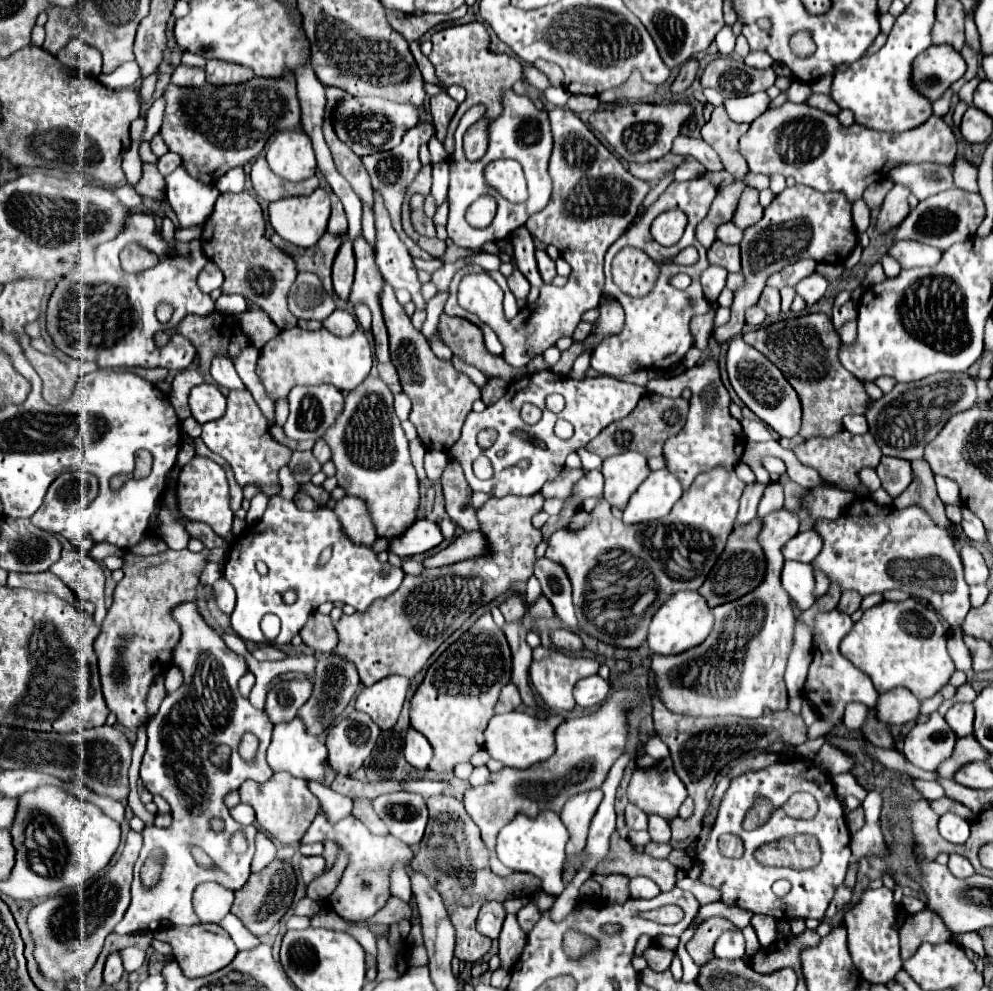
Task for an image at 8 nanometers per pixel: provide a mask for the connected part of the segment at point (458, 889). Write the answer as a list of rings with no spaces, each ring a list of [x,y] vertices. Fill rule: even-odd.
[[[438,795],[428,799],[428,825],[424,839],[420,841],[420,851],[416,853],[412,861],[412,869],[422,869],[428,873],[428,879],[440,895],[448,895],[448,911],[452,917],[452,923],[456,927],[456,957],[460,961],[476,963],[482,959],[488,951],[492,941],[488,937],[482,937],[478,931],[474,931],[474,921],[480,911],[480,907],[486,901],[494,899],[506,899],[510,895],[522,897],[534,895],[540,891],[540,879],[532,877],[530,873],[514,873],[510,877],[498,877],[490,871],[488,865],[488,851],[482,849],[480,829],[476,823],[468,817],[462,801],[458,801],[452,795]]]

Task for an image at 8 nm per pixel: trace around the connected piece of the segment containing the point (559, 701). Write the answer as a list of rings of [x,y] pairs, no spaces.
[[[536,647],[534,649],[534,659],[532,659],[532,667],[530,667],[530,679],[534,683],[536,693],[542,697],[544,705],[550,707],[556,713],[568,713],[570,709],[574,709],[574,697],[572,697],[572,689],[576,685],[578,679],[590,677],[598,673],[598,661],[594,657],[584,657],[584,655],[566,655],[560,653],[558,649],[546,649],[546,647]]]

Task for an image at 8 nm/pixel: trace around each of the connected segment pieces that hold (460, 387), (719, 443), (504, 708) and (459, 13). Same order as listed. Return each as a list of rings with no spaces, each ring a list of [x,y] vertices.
[[[390,285],[382,287],[380,307],[390,335],[390,355],[396,365],[402,381],[404,393],[412,401],[410,421],[418,429],[418,437],[422,439],[426,449],[448,451],[454,441],[458,441],[462,425],[472,411],[472,403],[480,399],[480,389],[462,373],[458,373],[450,361],[442,361],[430,349],[426,337],[414,329],[410,317],[404,313],[404,307],[396,301],[394,289]]]
[[[712,359],[704,361],[696,369],[686,369],[684,373],[680,373],[676,377],[654,379],[646,385],[648,391],[658,393],[658,395],[668,395],[668,397],[678,397],[686,387],[692,391],[688,421],[686,421],[684,429],[676,437],[670,437],[664,445],[666,467],[672,473],[676,473],[676,477],[680,477],[684,489],[688,489],[692,485],[692,481],[698,473],[714,469],[716,465],[734,467],[740,461],[740,457],[744,453],[744,445],[746,445],[740,421],[734,419],[728,411],[730,395],[728,395],[726,387],[722,385],[718,365]]]
[[[508,683],[500,693],[500,699],[496,703],[496,713],[508,713],[508,711],[516,711],[520,707],[522,707],[522,699],[518,695],[518,689],[512,683]]]
[[[462,5],[460,9],[452,11],[452,13],[422,13],[422,15],[408,15],[402,11],[386,11],[386,19],[390,23],[390,27],[394,31],[398,31],[408,43],[420,39],[428,29],[432,29],[434,25],[442,23],[442,21],[454,21],[466,15],[466,5]]]

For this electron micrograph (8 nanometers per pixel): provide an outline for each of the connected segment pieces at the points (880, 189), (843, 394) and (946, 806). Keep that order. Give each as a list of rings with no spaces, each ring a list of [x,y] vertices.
[[[884,179],[884,181],[876,181],[876,183],[872,183],[866,191],[864,191],[864,201],[866,201],[866,205],[868,205],[868,209],[870,211],[874,211],[874,209],[878,209],[880,205],[882,205],[882,201],[884,201],[884,197],[886,197],[886,193],[892,189],[892,181],[890,179]]]
[[[810,313],[804,317],[784,319],[768,327],[748,331],[742,337],[748,345],[756,347],[762,355],[776,363],[776,367],[784,373],[784,377],[800,395],[804,409],[800,435],[804,439],[834,437],[842,431],[844,415],[864,415],[870,407],[872,399],[868,397],[862,381],[856,381],[856,377],[852,377],[852,373],[848,373],[848,369],[844,369],[838,359],[842,341],[830,317],[826,317],[824,313]]]
[[[942,797],[942,799],[938,799],[938,801],[932,801],[930,807],[936,811],[936,815],[944,815],[946,811],[952,811],[952,813],[956,813],[956,815],[960,815],[960,817],[968,817],[968,815],[972,813],[970,809],[966,809],[964,805],[956,803],[956,801],[948,799],[948,797]]]

